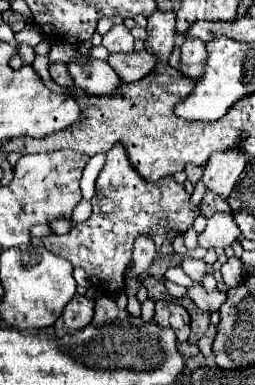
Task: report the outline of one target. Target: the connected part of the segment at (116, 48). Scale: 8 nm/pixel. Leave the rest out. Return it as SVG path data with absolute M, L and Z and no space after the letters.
M116 24L104 38L102 38L102 46L108 50L108 52L132 52L134 44L134 38L130 34L130 30L124 26L124 24Z

